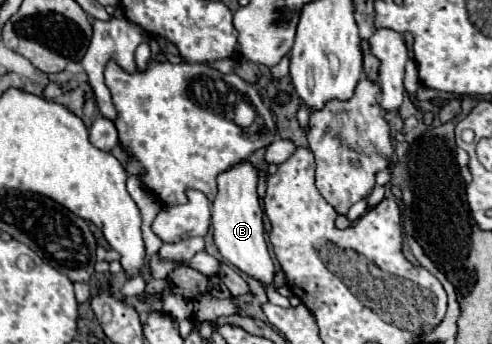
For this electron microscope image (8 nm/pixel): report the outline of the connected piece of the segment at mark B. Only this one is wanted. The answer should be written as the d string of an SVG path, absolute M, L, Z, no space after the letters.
M241 162L219 174L217 178L217 198L211 204L211 224L215 230L215 244L221 256L239 268L249 278L261 282L263 286L273 284L275 264L267 250L265 230L263 230L263 210L257 198L257 170L249 162Z

